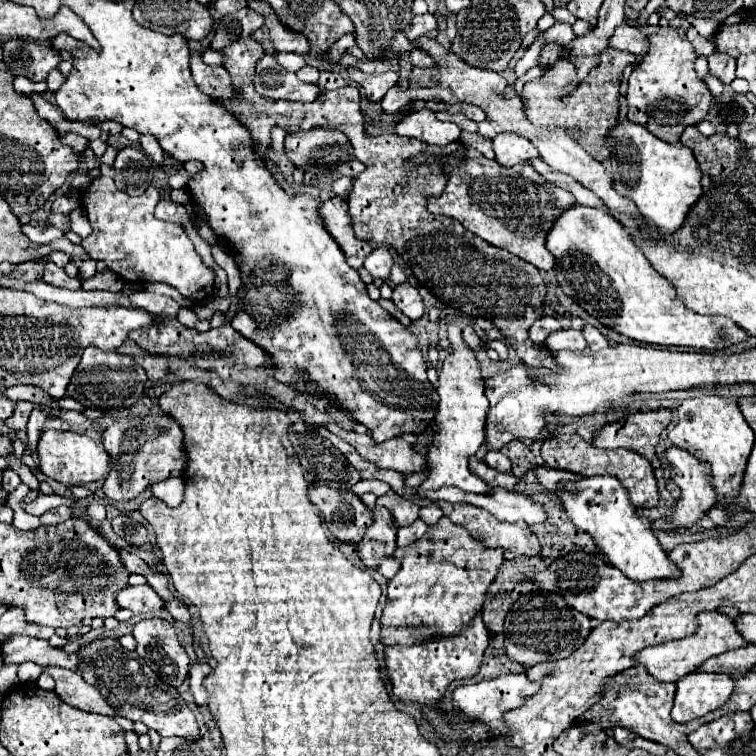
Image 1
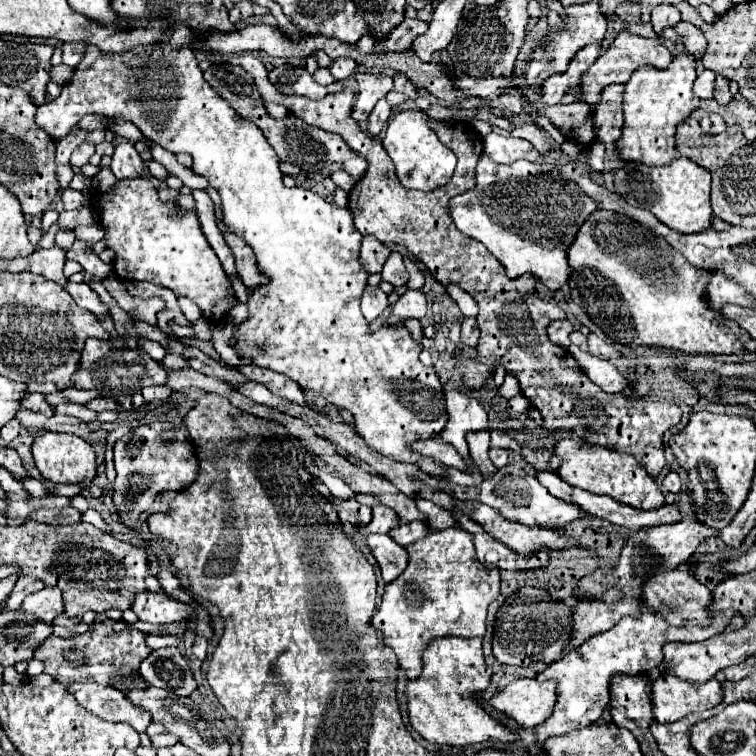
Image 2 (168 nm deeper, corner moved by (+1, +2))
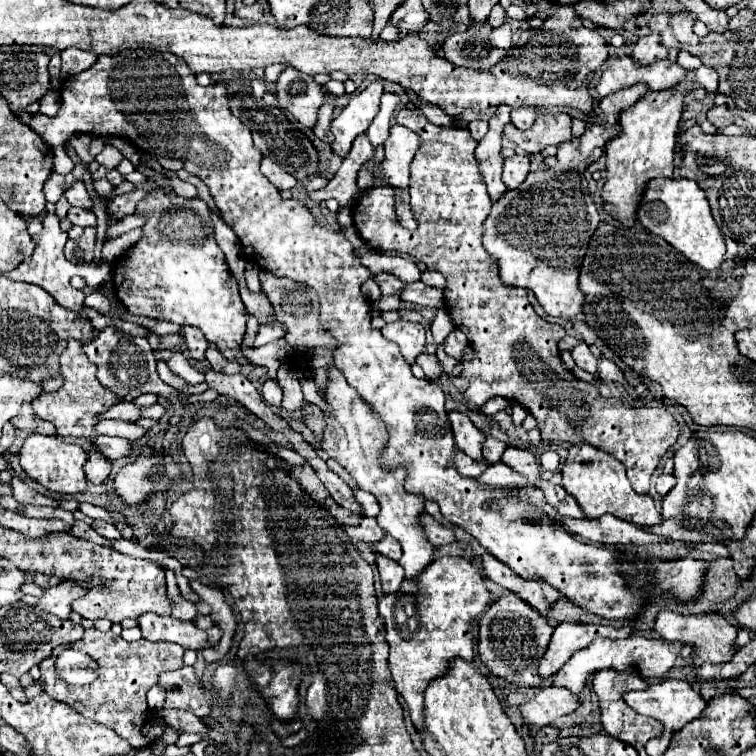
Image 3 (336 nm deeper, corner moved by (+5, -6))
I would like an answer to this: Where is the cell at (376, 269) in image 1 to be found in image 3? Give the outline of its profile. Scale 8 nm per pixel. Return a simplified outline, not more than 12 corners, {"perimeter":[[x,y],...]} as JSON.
{"perimeter":[[424,282],[404,284],[400,300],[438,308],[442,292]]}

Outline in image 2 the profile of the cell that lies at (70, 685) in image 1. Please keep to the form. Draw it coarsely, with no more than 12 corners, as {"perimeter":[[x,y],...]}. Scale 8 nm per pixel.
{"perimeter":[[96,682],[68,684],[78,704],[140,734],[152,716],[120,690]]}

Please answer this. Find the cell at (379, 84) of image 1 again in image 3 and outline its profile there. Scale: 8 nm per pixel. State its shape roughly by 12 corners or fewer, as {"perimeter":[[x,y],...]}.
{"perimeter":[[378,80],[352,96],[332,120],[334,154],[344,158],[354,138],[378,114]]}

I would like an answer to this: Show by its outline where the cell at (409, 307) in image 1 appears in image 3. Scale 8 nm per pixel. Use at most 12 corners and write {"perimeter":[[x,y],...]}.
{"perimeter":[[398,318],[380,332],[414,364],[426,342],[424,326]]}

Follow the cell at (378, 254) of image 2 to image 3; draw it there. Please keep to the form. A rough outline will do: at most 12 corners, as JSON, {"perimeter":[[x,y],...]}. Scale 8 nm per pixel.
{"perimeter":[[390,272],[374,274],[384,296],[396,294],[402,288],[402,280]]}

